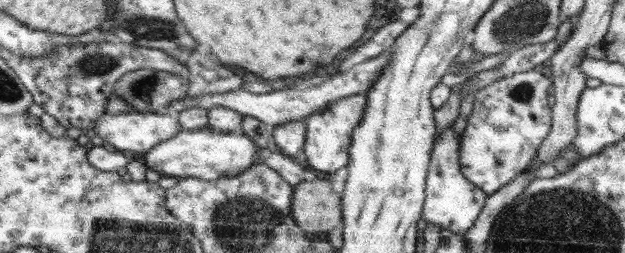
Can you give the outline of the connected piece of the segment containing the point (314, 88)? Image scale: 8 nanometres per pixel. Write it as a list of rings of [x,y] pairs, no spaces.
[[[385,52],[353,65],[349,70],[337,72],[323,80],[305,84],[296,90],[274,90],[267,91],[266,94],[254,94],[243,89],[232,89],[228,92],[211,93],[200,97],[185,96],[182,99],[171,101],[164,111],[180,113],[192,106],[200,106],[207,110],[211,107],[226,106],[244,116],[249,115],[263,121],[268,128],[281,123],[288,123],[289,121],[305,120],[309,115],[319,110],[324,110],[333,101],[338,101],[349,95],[365,94],[377,82],[380,75],[383,74],[390,56],[388,52]]]

